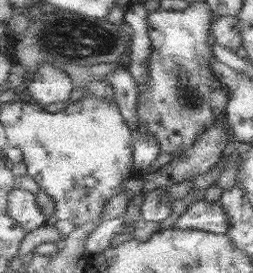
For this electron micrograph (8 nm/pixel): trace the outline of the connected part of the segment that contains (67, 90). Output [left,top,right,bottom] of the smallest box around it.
[29,64,75,105]

